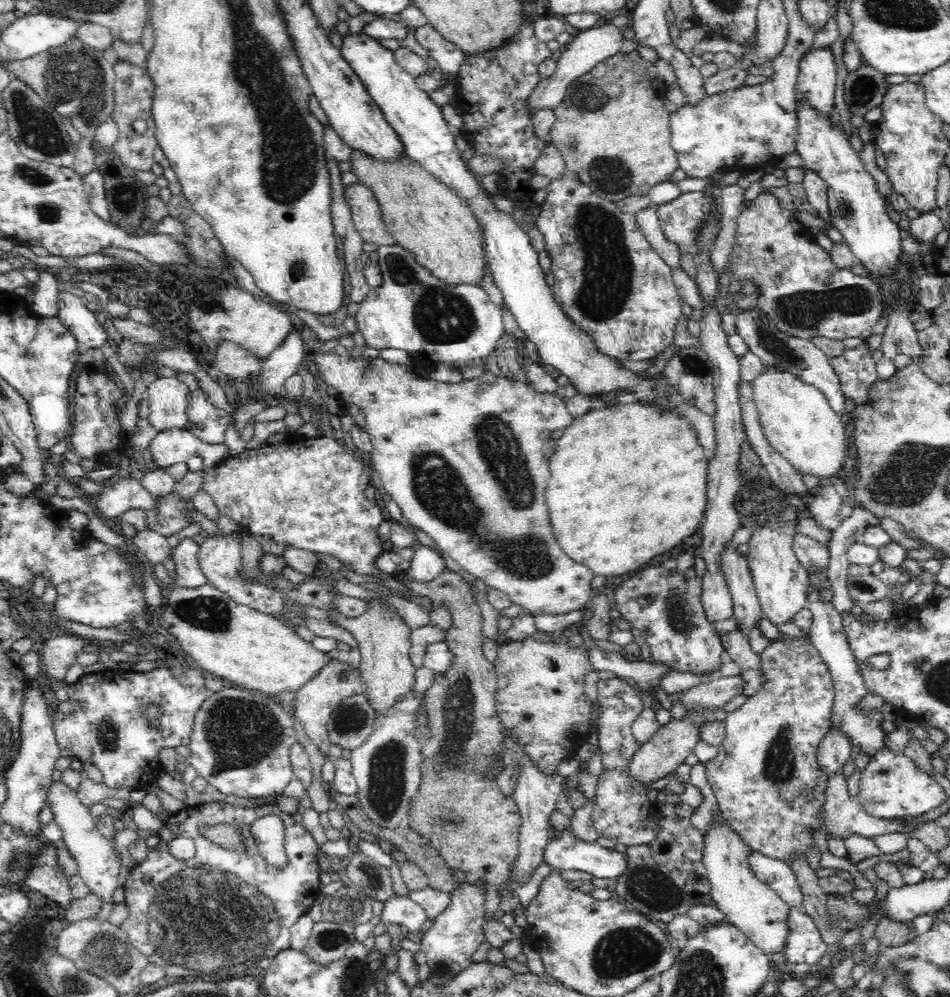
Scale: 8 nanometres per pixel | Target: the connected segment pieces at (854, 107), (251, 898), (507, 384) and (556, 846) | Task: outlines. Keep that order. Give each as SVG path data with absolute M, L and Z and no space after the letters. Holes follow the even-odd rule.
M865 61L856 72L848 72L844 82L844 102L848 105L850 116L864 116L872 108L878 108L888 93L886 75L875 71Z
M214 800L188 805L172 814L158 830L157 836L160 839L159 844L154 848L148 848L146 858L141 863L135 864L123 886L129 915L120 924L128 940L148 958L150 963L166 968L168 976L188 976L188 970L194 970L194 962L198 960L198 972L206 972L214 980L224 981L233 978L242 970L257 966L262 958L270 958L290 949L291 926L302 914L308 913L321 893L320 876L322 875L317 864L317 852L320 851L317 848L317 841L294 820L292 815L283 812L275 803L248 808ZM268 814L278 815L284 823L288 862L280 869L270 866L265 861L250 831L254 820ZM215 824L236 825L244 830L242 837L244 837L246 850L244 852L228 850L218 844L212 844L199 833L199 826ZM182 835L193 838L197 847L195 855L188 860L174 858L167 846L170 840ZM142 876L150 876L151 879L148 883L144 883Z
M505 332L498 341L494 352L487 356L487 368L484 374L475 379L462 379L458 384L424 379L418 375L414 366L408 370L406 365L390 363L381 357L375 359L367 359L363 356L354 358L351 354L342 356L335 352L322 353L320 350L315 352L314 360L312 360L314 365L312 366L320 374L324 384L338 390L339 395L336 398L343 402L341 410L347 410L352 415L356 425L370 435L373 444L371 452L373 466L379 474L384 489L400 507L404 518L408 520L405 525L408 527L414 525L414 527L424 531L438 545L442 555L456 561L462 570L472 574L489 588L505 592L512 604L518 604L534 615L542 613L561 615L573 610L585 609L585 604L592 596L590 582L595 576L590 568L576 564L558 546L554 534L550 534L552 526L550 526L548 508L544 502L544 488L546 488L546 482L550 478L550 470L548 470L548 458L542 454L542 448L544 448L546 440L551 438L550 432L554 432L558 428L564 430L572 424L574 418L570 416L562 396L544 394L532 388L528 382L528 377L526 377L524 361L520 357L518 346L520 346L520 341L514 335Z
M570 827L560 832L560 836L548 841L543 861L551 869L582 870L594 877L610 879L618 878L627 867L624 852L582 843L572 835Z

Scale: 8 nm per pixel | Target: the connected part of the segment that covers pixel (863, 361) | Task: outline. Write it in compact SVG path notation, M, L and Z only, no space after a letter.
M863 343L854 350L845 350L840 356L829 357L829 361L839 376L845 397L863 405L868 400L870 387L879 380L877 361L868 347Z

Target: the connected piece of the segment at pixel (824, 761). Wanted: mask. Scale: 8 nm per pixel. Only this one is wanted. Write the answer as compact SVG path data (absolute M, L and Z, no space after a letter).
M828 729L818 748L818 763L821 770L832 778L836 772L842 770L851 754L851 744L843 734Z

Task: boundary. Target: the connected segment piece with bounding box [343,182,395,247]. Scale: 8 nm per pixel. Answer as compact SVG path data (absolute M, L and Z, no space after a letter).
M365 184L348 185L343 192L353 214L353 223L364 242L379 247L394 245L395 238L388 232L377 197Z

